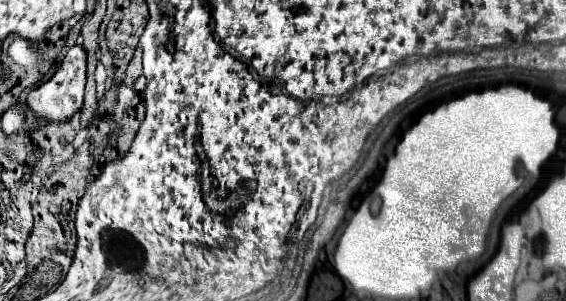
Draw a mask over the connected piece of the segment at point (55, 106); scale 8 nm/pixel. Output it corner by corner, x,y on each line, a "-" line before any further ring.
72,45
68,49
66,57
62,59
62,63
58,65
56,73
46,83
42,83
34,91
30,91
30,95
26,97
26,105
28,105
28,109
34,111
36,117
40,117
48,123
68,121
74,113
78,113
82,109
84,85
86,85
86,49
82,45

